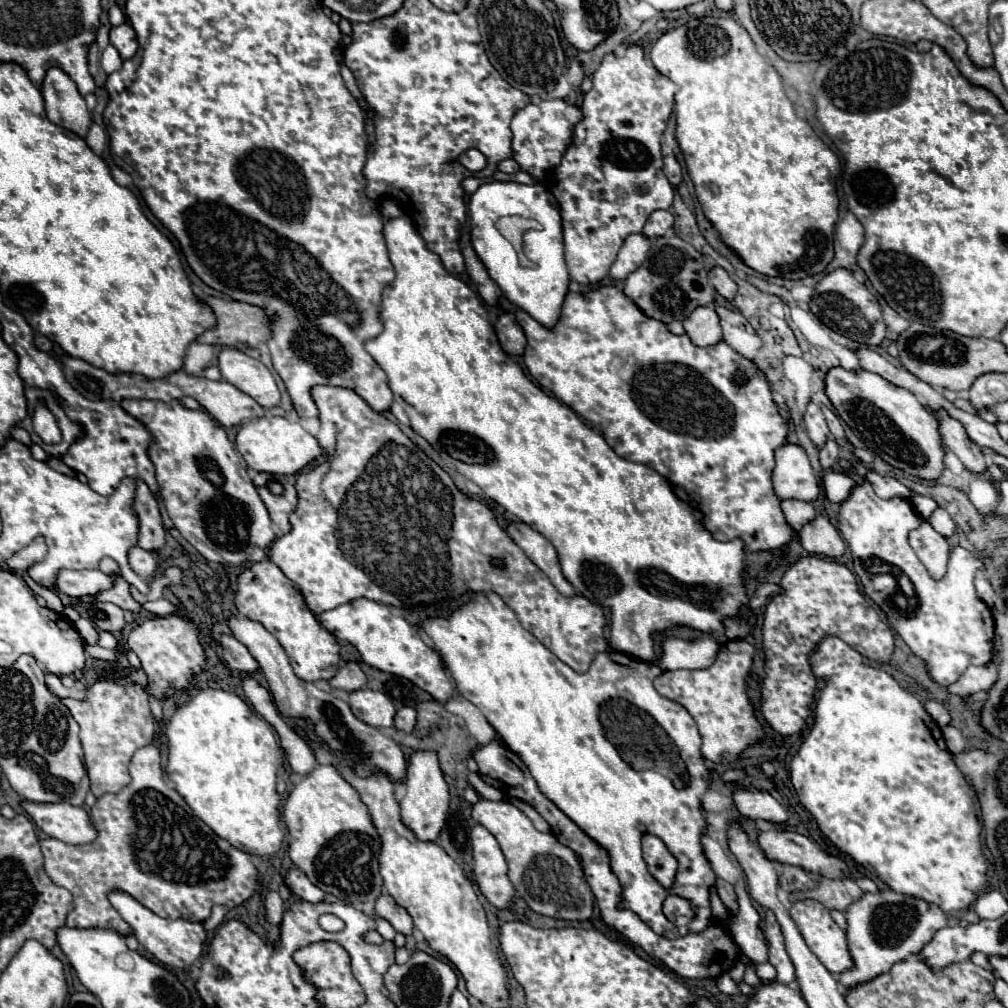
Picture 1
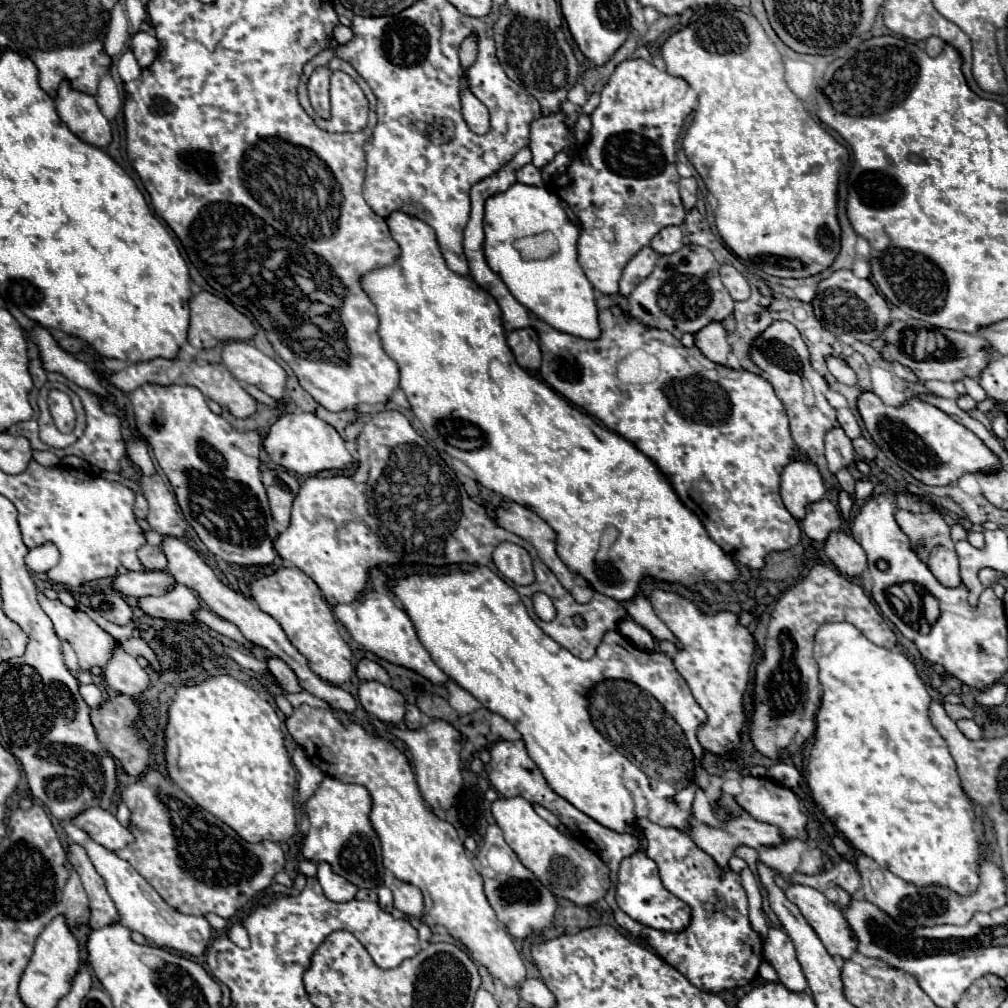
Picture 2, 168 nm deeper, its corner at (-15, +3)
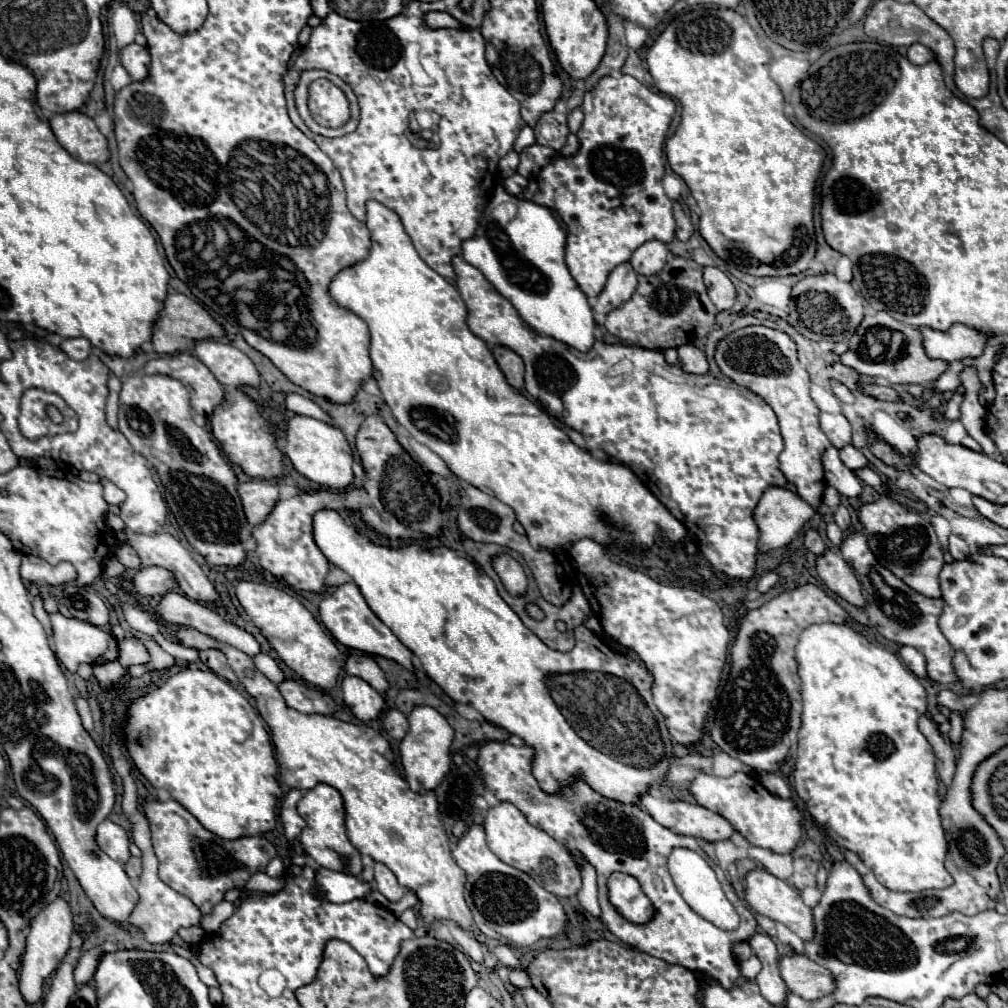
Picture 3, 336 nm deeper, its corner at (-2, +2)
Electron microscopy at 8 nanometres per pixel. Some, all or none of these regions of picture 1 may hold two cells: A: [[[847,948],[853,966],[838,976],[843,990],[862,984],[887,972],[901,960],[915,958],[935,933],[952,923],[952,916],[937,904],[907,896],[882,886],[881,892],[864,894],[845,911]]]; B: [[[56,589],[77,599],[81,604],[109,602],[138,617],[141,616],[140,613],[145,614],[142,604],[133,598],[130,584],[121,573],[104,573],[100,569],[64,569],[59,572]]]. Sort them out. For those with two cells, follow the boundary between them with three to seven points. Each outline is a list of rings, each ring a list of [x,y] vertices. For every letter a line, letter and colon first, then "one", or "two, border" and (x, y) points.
A: one
B: two, border (113, 573), (115, 581), (110, 587), (99, 591), (95, 595), (82, 596), (79, 600)

